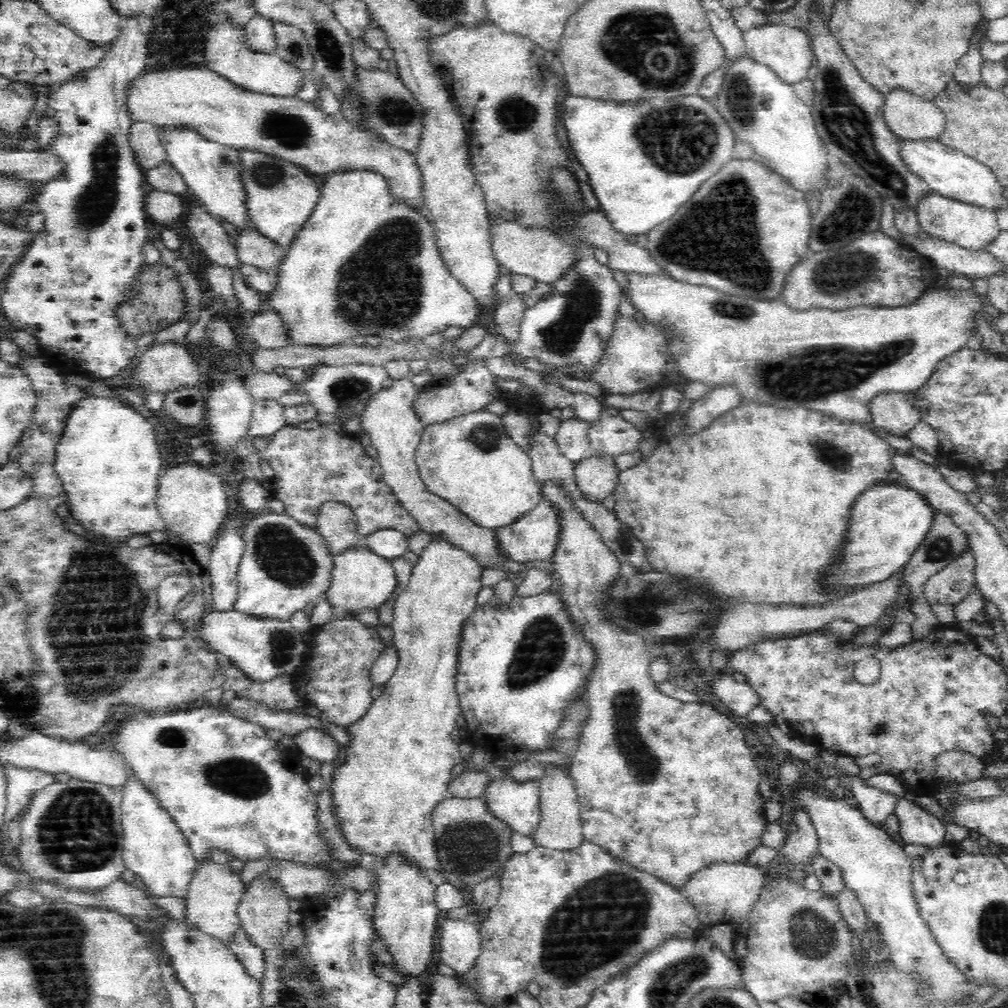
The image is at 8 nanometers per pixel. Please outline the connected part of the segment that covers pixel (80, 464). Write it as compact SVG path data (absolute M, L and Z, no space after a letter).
M91 394L76 402L56 446L55 469L70 516L92 538L127 542L134 534L164 530L156 498L161 454L153 425L123 398Z

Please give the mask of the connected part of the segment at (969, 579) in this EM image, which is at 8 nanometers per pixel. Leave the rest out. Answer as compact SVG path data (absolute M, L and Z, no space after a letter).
M968 545L958 558L948 562L944 569L924 583L924 596L932 604L956 605L974 588L975 555Z

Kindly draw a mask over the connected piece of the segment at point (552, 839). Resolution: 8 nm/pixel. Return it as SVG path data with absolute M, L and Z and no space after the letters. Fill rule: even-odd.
M551 763L549 772L540 779L540 820L531 837L535 846L554 850L574 850L584 842L583 826L577 808L577 796L573 792L567 769L558 768Z

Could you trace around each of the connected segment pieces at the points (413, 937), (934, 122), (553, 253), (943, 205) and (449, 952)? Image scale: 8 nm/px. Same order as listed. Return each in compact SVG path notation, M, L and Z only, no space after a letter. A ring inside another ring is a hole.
M397 854L380 862L376 871L378 871L378 890L375 894L376 904L372 918L373 934L375 934L377 941L388 950L388 954L392 956L392 970L406 983L413 979L418 980L428 970L428 964L430 964L432 952L434 952L433 935L440 912L435 905L435 885L428 877L424 876L422 869L417 866L410 866Z
M892 90L884 100L884 119L904 140L937 139L944 130L947 118L934 101L904 90Z
M490 220L490 226L492 229L492 247L494 247L496 259L498 259L504 272L526 274L534 277L537 281L550 284L558 282L566 272L572 271L574 264L580 260L580 254L582 254L580 245L572 245L575 241L560 238L544 228L523 228L515 222L503 222L503 220L498 220L498 222L491 222Z
M934 192L918 204L916 212L921 231L966 249L982 250L994 242L1001 232L995 210L960 202Z
M447 918L440 926L438 950L441 962L464 976L476 965L481 953L479 925Z

